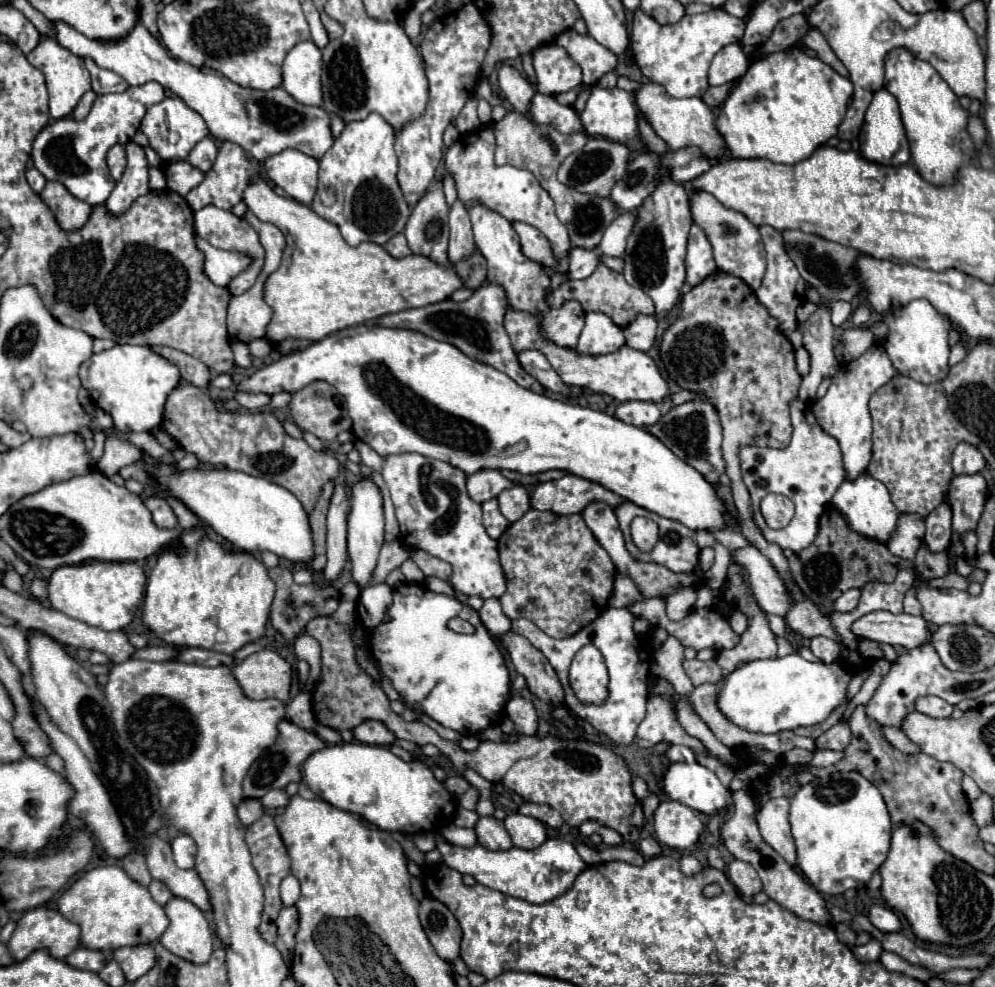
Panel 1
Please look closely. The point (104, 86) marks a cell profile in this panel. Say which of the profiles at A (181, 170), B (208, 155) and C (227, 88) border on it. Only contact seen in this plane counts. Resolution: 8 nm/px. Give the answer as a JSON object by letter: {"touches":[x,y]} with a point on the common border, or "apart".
{"A":"apart","B":"apart","C":{"touches":[107,69]}}

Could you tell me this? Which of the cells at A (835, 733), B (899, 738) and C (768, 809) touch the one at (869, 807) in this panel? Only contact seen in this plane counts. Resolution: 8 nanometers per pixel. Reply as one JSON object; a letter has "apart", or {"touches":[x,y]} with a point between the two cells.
{"A":"apart","B":"apart","C":{"touches":[791,833]}}

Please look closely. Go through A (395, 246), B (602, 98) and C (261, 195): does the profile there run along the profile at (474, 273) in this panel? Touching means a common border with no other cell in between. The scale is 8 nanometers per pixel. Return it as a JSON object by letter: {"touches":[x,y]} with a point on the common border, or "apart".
{"A":"apart","B":"apart","C":{"touches":[457,276]}}

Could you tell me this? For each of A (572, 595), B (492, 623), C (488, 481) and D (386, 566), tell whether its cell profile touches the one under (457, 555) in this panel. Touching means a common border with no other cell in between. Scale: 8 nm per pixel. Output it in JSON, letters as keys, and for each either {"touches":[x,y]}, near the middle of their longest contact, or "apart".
{"A":{"touches":[502,568]},"B":{"touches":[492,597]},"C":{"touches":[469,494]},"D":{"touches":[403,544]}}

